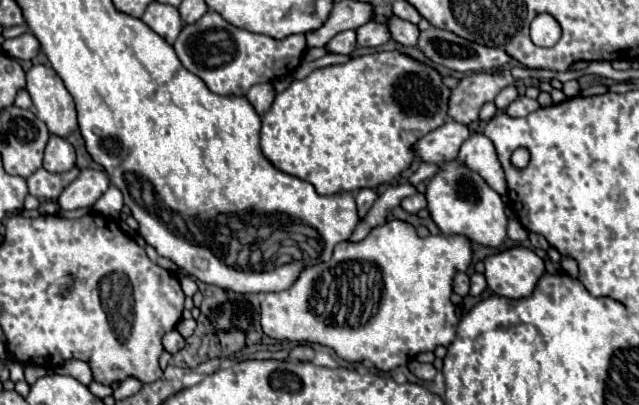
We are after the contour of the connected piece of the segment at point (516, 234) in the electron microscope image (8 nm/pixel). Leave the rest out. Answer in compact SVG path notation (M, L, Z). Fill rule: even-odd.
M510 219L508 221L508 237L514 241L524 241L528 237L528 231L516 219Z

